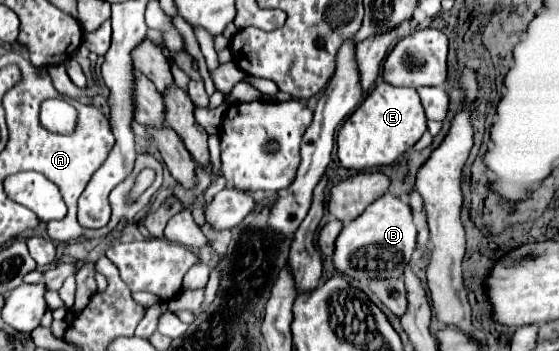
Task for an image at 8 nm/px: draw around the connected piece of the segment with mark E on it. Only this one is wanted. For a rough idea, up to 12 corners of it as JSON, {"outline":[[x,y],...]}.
{"outline":[[379,83],[341,125],[347,169],[393,163],[427,131],[415,89]]}

